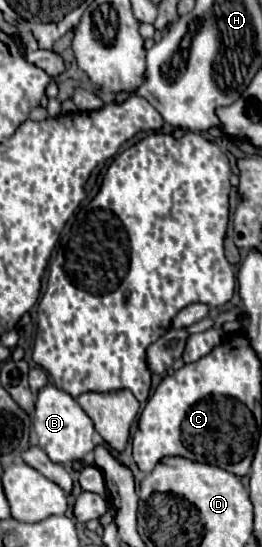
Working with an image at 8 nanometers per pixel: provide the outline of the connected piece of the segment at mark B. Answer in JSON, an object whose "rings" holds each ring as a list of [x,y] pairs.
{"rings":[[[49,384],[39,392],[32,415],[32,427],[39,446],[47,452],[51,462],[63,464],[71,460],[81,460],[85,454],[93,452],[95,448],[95,442],[93,442],[95,428],[91,418],[83,412],[83,408],[77,404],[73,396],[69,396],[55,384]]]}

